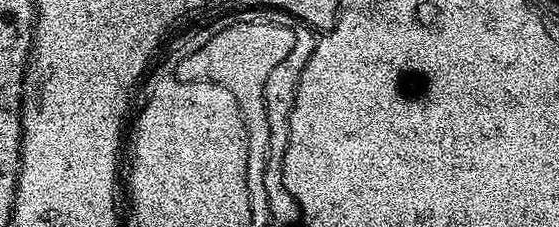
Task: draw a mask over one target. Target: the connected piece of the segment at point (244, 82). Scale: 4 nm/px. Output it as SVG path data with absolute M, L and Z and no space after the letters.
M249 20L246 24L233 24L230 28L225 28L222 32L217 32L209 41L198 44L192 50L186 51L185 57L180 57L176 61L181 68L181 76L185 80L205 80L205 78L215 78L227 82L231 88L235 88L235 94L241 98L241 102L247 106L247 112L251 116L253 124L253 140L251 140L251 196L253 192L253 182L259 182L261 178L261 152L265 152L265 123L267 123L267 114L265 113L265 87L275 69L284 64L287 57L295 46L296 34L292 27L288 28L285 24L268 24L265 20Z

